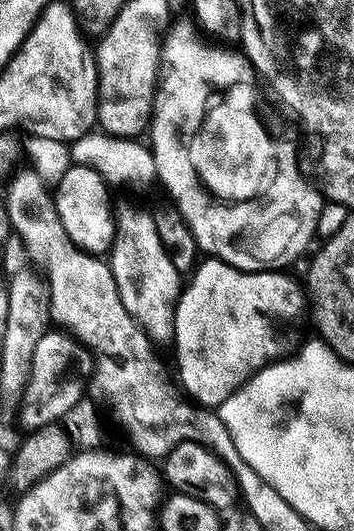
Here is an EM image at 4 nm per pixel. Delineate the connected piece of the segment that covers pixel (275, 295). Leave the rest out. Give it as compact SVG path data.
M207 257L196 264L185 288L179 294L179 301L175 305L175 336L173 346L175 345L175 359L179 363L179 381L182 392L186 394L192 402L198 403L203 407L217 407L230 393L242 387L247 380L254 374L280 359L286 358L292 352L291 336L295 333L295 324L299 321L299 316L305 313L305 293L299 285L288 274L283 271L268 271L266 273L244 273L242 269L233 267L224 261L218 261L216 257Z

